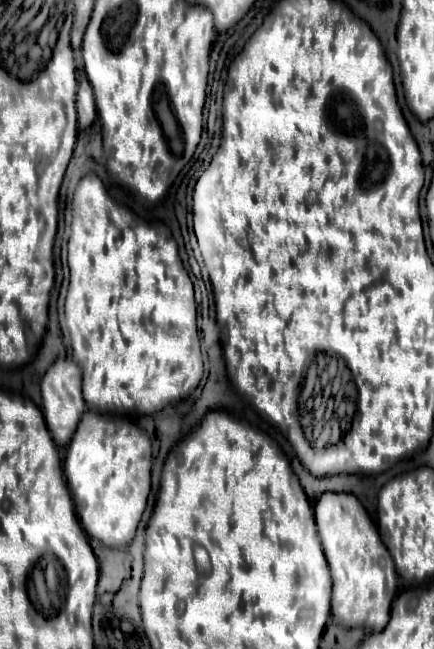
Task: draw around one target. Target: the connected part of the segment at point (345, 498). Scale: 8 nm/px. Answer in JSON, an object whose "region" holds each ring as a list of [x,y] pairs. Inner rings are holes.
{"region":[[[324,491],[316,499],[314,513],[324,555],[334,579],[334,619],[346,627],[364,627],[368,631],[384,629],[390,617],[390,603],[396,593],[398,575],[388,549],[382,545],[376,525],[352,493]]]}

